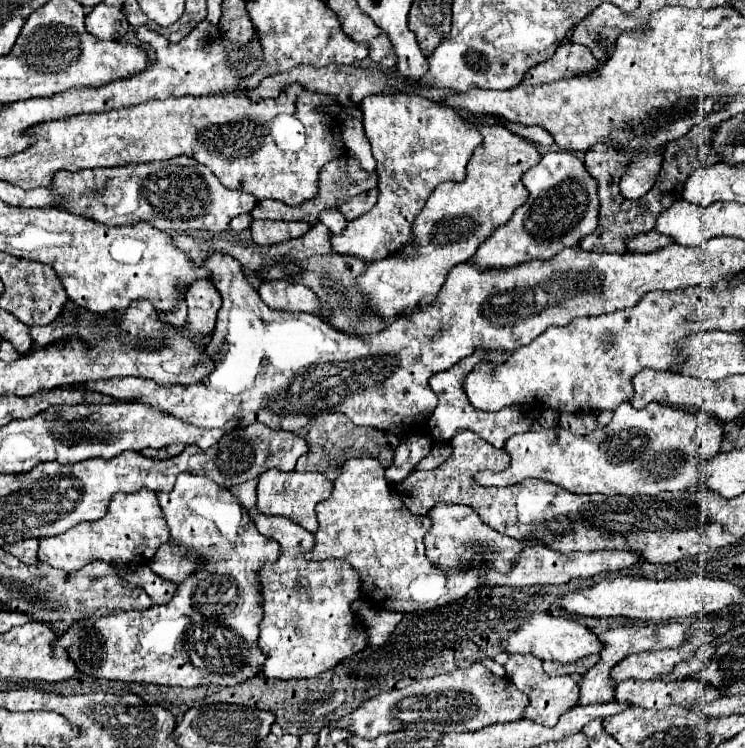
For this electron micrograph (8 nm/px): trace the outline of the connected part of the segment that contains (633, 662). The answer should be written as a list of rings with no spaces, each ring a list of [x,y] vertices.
[[[717,632],[689,634],[687,642],[683,642],[679,648],[629,654],[611,670],[611,682],[615,682],[617,686],[623,680],[655,680],[657,676],[671,672],[673,666],[677,666],[679,662],[689,660],[701,644],[713,642],[717,638],[719,638]]]

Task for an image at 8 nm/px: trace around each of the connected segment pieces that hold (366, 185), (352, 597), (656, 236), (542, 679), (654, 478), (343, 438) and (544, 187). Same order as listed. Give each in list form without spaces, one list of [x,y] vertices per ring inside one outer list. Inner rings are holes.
[[[343,154],[343,156],[335,158],[335,162],[327,162],[327,166],[323,166],[323,170],[319,172],[319,194],[315,198],[311,198],[299,206],[285,206],[283,202],[277,202],[277,200],[263,200],[251,210],[251,218],[253,220],[305,220],[309,224],[317,224],[319,212],[323,212],[327,208],[337,208],[339,200],[353,198],[353,196],[373,190],[373,188],[377,188],[377,174],[375,172],[367,174],[367,170],[361,170],[359,162],[355,162],[355,158],[351,158],[351,154]]]
[[[257,480],[233,486],[231,494],[249,510],[257,530],[263,536],[277,540],[283,550],[277,564],[263,566],[259,572],[265,610],[259,648],[269,656],[261,666],[261,674],[277,680],[315,678],[333,670],[341,660],[361,652],[367,646],[369,634],[365,626],[359,626],[357,616],[351,610],[351,604],[361,596],[359,574],[345,562],[309,562],[305,554],[311,550],[315,536],[287,518],[259,514],[255,508]]]
[[[651,230],[647,234],[639,234],[635,238],[631,238],[631,242],[627,242],[627,250],[631,252],[653,252],[653,250],[659,250],[667,244],[671,244],[673,238],[671,236],[665,236],[665,234],[659,234],[657,230]]]
[[[511,654],[507,664],[505,664],[505,670],[507,670],[507,678],[511,678],[511,682],[529,696],[529,706],[525,708],[523,718],[537,722],[537,724],[543,724],[543,726],[555,726],[559,716],[577,704],[579,686],[577,686],[573,676],[549,676],[549,674],[545,674],[541,664],[543,662],[539,658],[535,658],[533,654]]]
[[[623,402],[619,410],[615,410],[613,420],[605,428],[595,430],[593,434],[587,436],[573,436],[559,426],[549,430],[531,430],[515,434],[505,446],[505,450],[511,454],[511,466],[503,472],[479,472],[475,480],[483,486],[511,486],[527,478],[539,478],[553,482],[573,494],[655,496],[665,490],[691,490],[691,486],[699,482],[699,462],[715,458],[715,454],[719,454],[721,440],[721,422],[711,418],[709,414],[703,414],[703,410],[687,412],[681,408],[669,408],[655,402],[643,410],[635,410],[629,402]]]
[[[327,414],[327,416],[319,416],[313,420],[311,430],[307,434],[307,444],[309,444],[309,452],[305,456],[301,456],[297,460],[295,470],[303,472],[303,470],[311,470],[311,472],[323,472],[327,474],[327,478],[335,480],[341,474],[341,466],[343,462],[347,462],[349,458],[375,458],[381,462],[383,468],[389,468],[393,462],[393,452],[399,444],[397,436],[391,436],[389,432],[385,434],[383,430],[371,430],[371,428],[359,428],[355,426],[349,418],[345,418],[343,414]],[[363,436],[369,436],[369,440],[365,440]],[[329,460],[335,460],[337,468],[329,466]]]
[[[547,152],[541,162],[523,174],[529,190],[525,206],[517,208],[513,218],[497,228],[471,258],[479,268],[509,268],[529,260],[549,260],[563,248],[573,248],[579,240],[595,232],[599,222],[597,182],[587,174],[585,164],[571,152]]]

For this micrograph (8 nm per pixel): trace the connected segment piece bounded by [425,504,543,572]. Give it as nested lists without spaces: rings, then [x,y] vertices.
[[[439,504],[431,512],[427,512],[427,516],[433,520],[433,530],[425,536],[427,558],[433,562],[433,566],[447,572],[467,568],[491,568],[499,572],[509,572],[511,566],[515,566],[515,562],[519,560],[519,554],[525,546],[543,544],[539,540],[515,540],[507,534],[491,530],[491,526],[481,522],[479,514],[475,514],[475,510],[471,510],[469,506]]]

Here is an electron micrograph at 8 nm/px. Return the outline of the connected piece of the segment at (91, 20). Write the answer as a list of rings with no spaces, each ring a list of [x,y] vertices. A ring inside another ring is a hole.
[[[101,2],[87,14],[85,28],[99,40],[121,40],[129,30],[129,22],[119,8]]]

